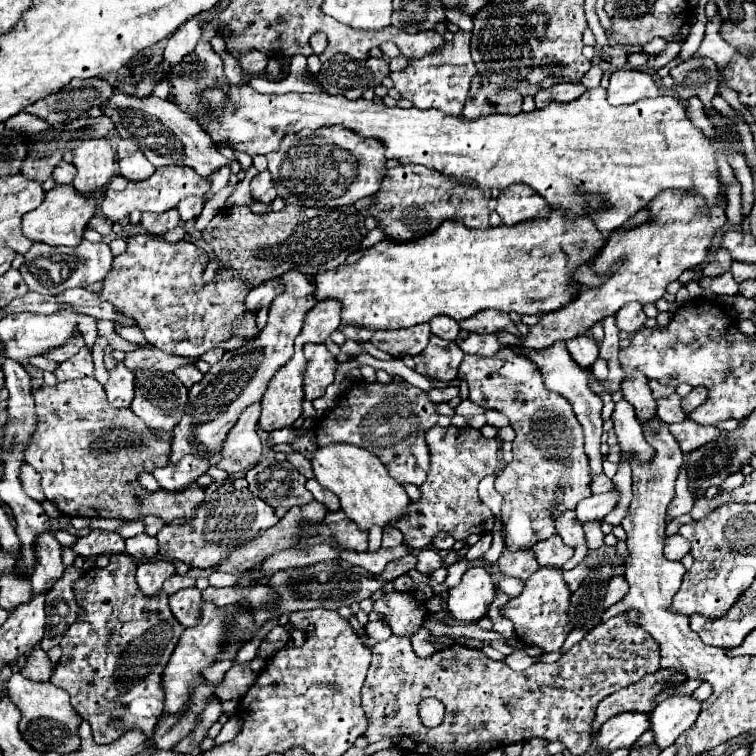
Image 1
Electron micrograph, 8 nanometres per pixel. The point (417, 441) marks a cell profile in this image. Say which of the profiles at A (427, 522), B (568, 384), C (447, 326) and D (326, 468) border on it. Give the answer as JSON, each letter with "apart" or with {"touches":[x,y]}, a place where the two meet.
{"A":{"touches":[429,454]},"B":"apart","C":"apart","D":{"touches":[369,452]}}

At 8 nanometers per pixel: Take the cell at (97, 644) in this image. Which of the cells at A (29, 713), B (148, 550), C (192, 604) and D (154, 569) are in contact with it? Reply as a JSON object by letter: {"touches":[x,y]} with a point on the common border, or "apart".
{"A":{"touches":[68,697]},"B":{"touches":[130,556]},"C":{"touches":[173,613]},"D":{"touches":[138,586]}}

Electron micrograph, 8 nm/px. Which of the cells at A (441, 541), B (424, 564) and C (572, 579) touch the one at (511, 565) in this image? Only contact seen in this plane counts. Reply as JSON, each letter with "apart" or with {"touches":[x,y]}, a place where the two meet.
{"A":"apart","B":"apart","C":"apart"}

